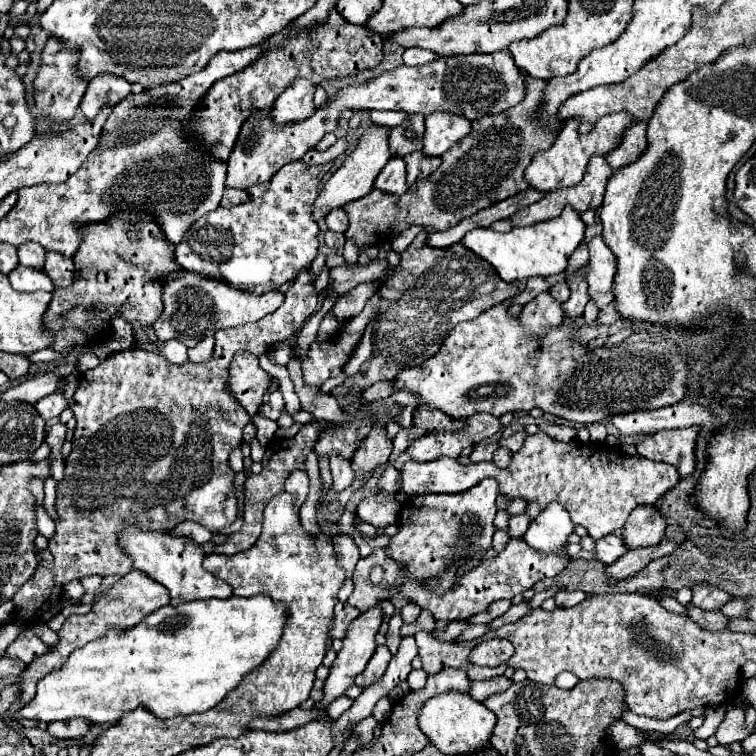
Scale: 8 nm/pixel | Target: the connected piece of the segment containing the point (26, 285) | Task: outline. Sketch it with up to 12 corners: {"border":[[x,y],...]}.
{"border":[[17,265],[9,281],[17,291],[53,291],[43,269]]}

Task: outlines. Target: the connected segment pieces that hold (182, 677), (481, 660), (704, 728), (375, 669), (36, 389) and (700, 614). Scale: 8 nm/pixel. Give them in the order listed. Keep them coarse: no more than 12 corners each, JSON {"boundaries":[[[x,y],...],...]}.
{"boundaries":[[[269,595],[165,605],[75,649],[17,715],[215,707],[279,643]],[[491,639],[473,649],[471,661],[495,667],[513,655],[507,639]],[[707,707],[705,723],[695,729],[695,739],[715,735],[723,717],[723,707]],[[385,645],[377,647],[365,671],[355,679],[369,687],[385,673],[391,661]],[[41,373],[7,389],[1,401],[37,403],[55,393],[63,377]],[[687,605],[695,623],[709,631],[727,629],[729,619],[721,611],[707,613]]]}

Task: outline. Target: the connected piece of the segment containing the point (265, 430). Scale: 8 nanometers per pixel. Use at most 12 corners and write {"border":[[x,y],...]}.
{"border":[[253,415],[253,425],[257,427],[259,443],[269,445],[277,431],[277,423],[263,417]]}

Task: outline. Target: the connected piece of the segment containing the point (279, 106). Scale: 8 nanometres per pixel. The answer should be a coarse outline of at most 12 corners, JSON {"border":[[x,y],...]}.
{"border":[[303,77],[273,105],[275,123],[301,121],[315,111],[315,87]]}

